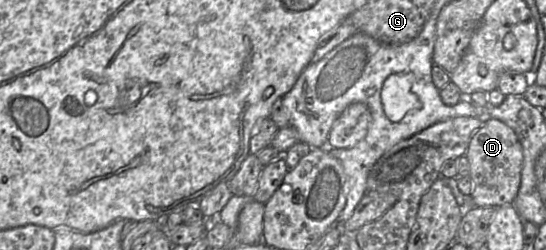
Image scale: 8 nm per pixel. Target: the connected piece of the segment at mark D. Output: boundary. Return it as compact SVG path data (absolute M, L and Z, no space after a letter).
M494 118L483 120L481 127L471 137L465 157L470 166L470 197L474 206L499 207L513 204L521 182L523 151L517 135L510 127Z

